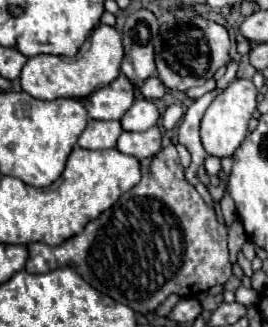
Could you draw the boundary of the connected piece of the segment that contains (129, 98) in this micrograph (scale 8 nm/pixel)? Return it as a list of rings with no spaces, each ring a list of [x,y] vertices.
[[[119,74],[111,84],[93,92],[83,100],[89,118],[95,120],[121,120],[121,116],[133,104],[133,84],[127,76]]]

